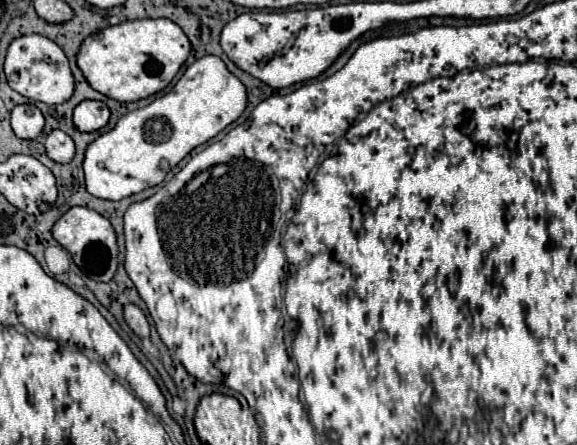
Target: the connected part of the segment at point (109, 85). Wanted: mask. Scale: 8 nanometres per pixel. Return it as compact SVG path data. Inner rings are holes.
M137 19L89 35L79 49L77 65L87 83L99 93L117 101L139 101L165 89L189 53L191 43L177 23L169 19Z

